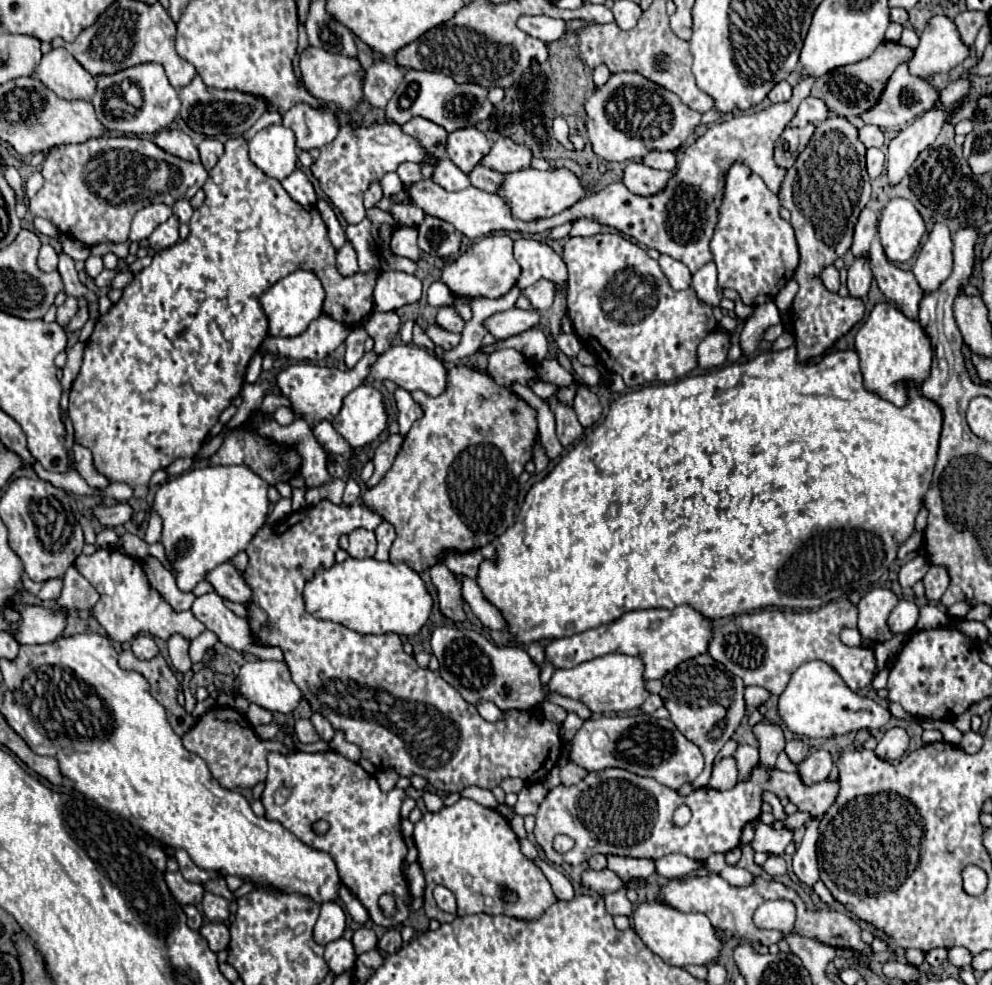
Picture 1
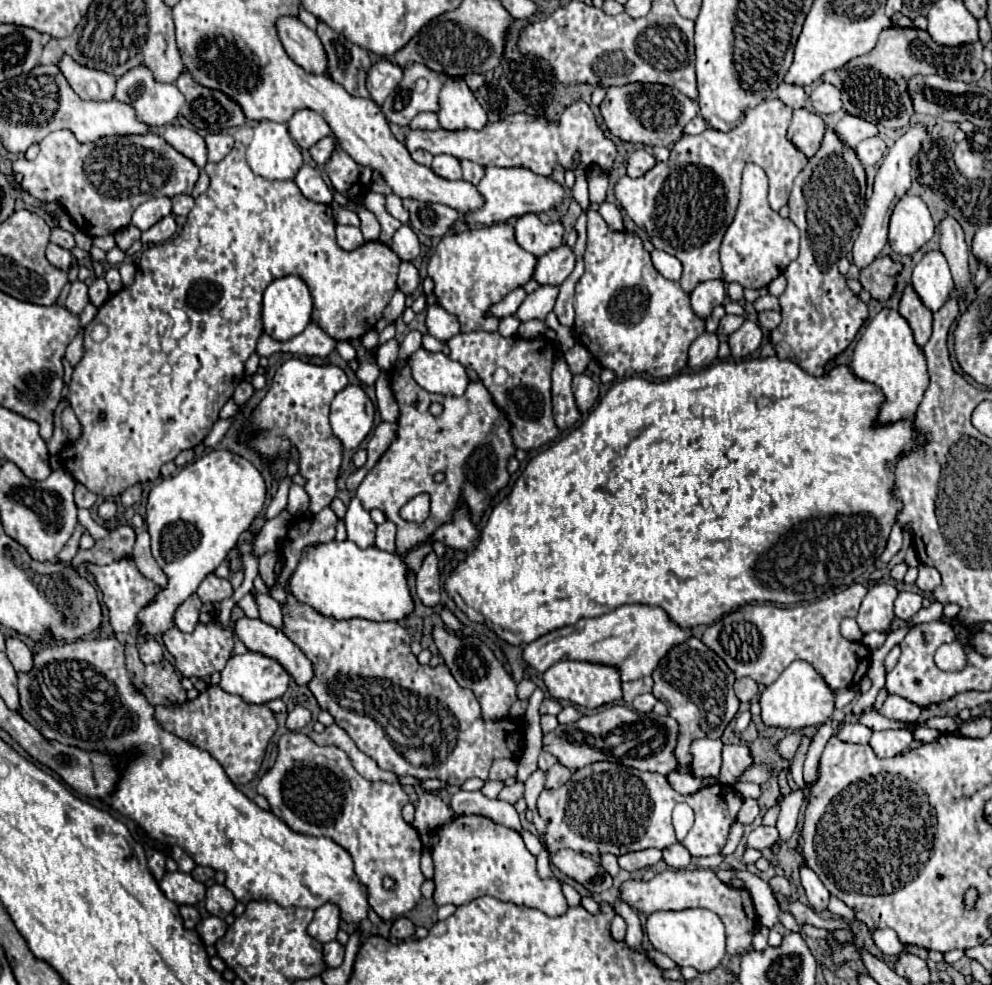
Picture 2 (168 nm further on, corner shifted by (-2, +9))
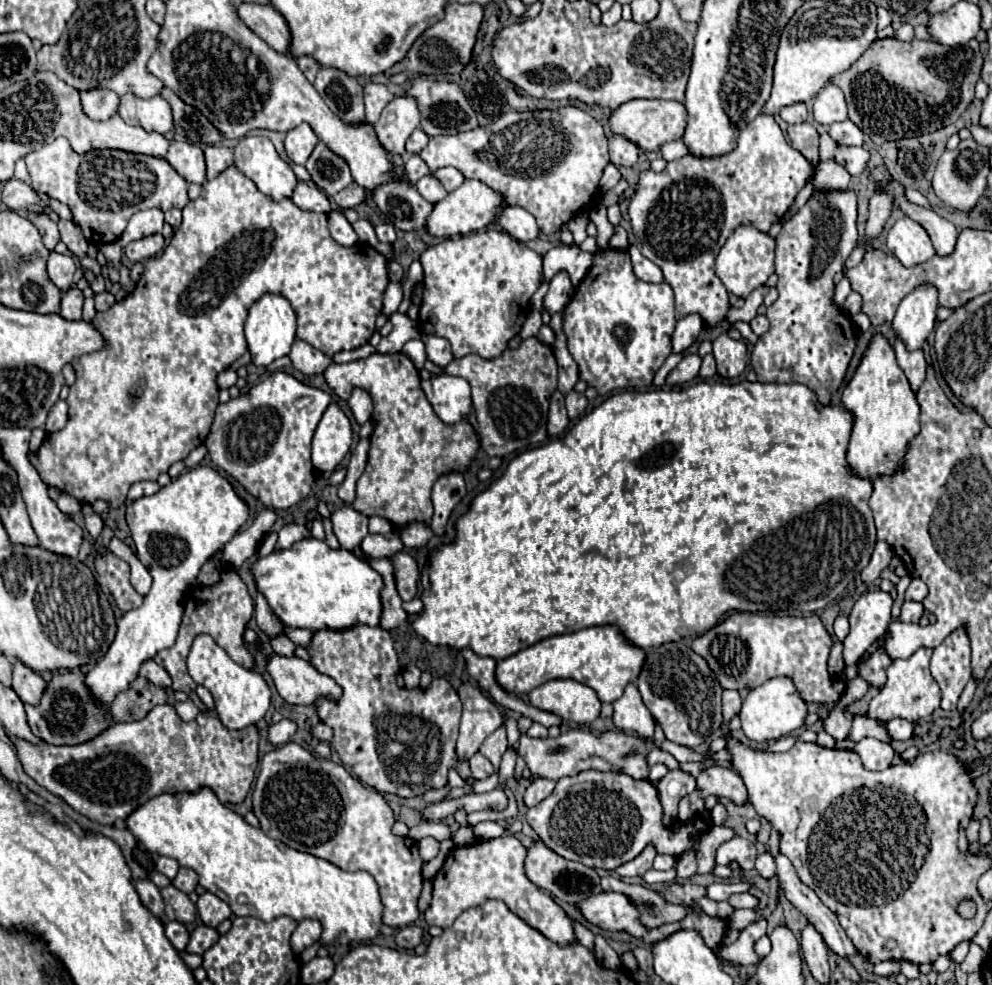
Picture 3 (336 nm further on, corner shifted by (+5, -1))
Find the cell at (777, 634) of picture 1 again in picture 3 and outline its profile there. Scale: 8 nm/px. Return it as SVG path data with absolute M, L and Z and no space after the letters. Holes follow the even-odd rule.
M733 612L721 624L697 636L691 648L703 656L723 688L757 688L775 676L793 678L805 702L835 704L845 692L845 682L827 670L833 638L817 614L805 618Z

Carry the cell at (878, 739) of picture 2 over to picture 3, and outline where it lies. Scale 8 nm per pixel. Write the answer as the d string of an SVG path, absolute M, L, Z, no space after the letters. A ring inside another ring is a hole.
M863 738L857 742L855 752L861 756L863 766L867 770L885 770L891 766L895 758L895 750L891 744L885 744L877 738Z

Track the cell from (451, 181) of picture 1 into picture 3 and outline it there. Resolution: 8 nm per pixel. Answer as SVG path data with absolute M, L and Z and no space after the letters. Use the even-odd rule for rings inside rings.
M427 174L421 180L417 180L415 188L429 202L439 202L439 200L443 200L447 196L447 190L443 188L443 184L439 184L439 180L433 174Z

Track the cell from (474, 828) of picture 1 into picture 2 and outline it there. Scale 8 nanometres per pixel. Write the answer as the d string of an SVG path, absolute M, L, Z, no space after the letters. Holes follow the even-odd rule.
M456 816L450 824L438 828L438 836L440 836L440 842L432 848L432 858L434 858L434 868L436 868L436 872L434 872L434 884L436 884L434 902L436 902L436 906L444 906L444 904L462 906L462 904L472 902L478 896L494 896L504 902L514 902L520 906L536 908L536 910L544 912L546 916L566 914L568 904L562 894L562 886L560 886L558 878L542 880L538 876L536 856L530 854L522 836L516 830L498 826L496 822L492 822L490 818L484 818L484 816Z

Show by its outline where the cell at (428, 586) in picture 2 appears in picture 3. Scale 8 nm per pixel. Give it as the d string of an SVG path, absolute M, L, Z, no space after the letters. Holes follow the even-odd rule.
M399 552L393 558L395 564L395 580L401 600L409 602L417 596L417 584L419 584L419 566L415 558L411 558L407 552Z

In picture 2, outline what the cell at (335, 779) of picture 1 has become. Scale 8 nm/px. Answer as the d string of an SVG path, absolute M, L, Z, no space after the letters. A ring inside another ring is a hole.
M286 732L278 740L278 756L274 766L260 778L258 794L262 794L268 802L272 812L286 822L288 828L306 836L326 836L340 844L354 860L354 870L360 882L368 888L368 900L372 910L384 920L396 920L406 916L410 910L416 908L418 900L422 898L420 886L424 884L424 874L420 870L420 854L422 854L422 840L414 826L404 822L402 806L408 804L408 794L402 790L400 784L386 784L386 782L370 782L362 778L344 750L336 746L318 746L308 734L304 732ZM384 876L390 876L400 886L392 886L390 890L382 886Z

